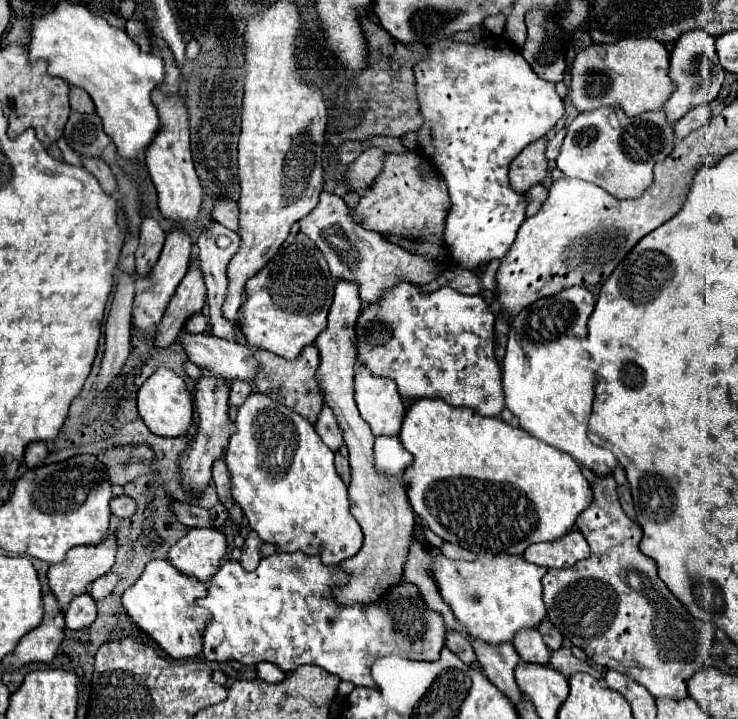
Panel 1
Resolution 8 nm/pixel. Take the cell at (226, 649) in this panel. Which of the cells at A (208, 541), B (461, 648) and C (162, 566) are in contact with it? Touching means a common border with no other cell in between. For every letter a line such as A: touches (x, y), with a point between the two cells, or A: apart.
A: touches (215, 572)
B: touches (445, 637)
C: touches (207, 615)

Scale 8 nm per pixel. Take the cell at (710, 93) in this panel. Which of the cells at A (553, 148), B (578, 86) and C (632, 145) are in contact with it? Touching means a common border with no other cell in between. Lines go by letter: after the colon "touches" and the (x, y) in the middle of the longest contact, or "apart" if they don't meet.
A: apart
B: touches (670, 80)
C: touches (666, 119)

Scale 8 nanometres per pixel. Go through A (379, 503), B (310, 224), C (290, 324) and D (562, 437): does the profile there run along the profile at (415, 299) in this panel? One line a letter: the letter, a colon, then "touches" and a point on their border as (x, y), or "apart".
A: touches (353, 336)
B: touches (391, 286)
C: apart
D: touches (502, 386)

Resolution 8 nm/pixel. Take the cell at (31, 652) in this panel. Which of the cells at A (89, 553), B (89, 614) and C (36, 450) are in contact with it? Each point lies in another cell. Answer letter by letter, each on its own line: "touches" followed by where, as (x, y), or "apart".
A: touches (55, 598)
B: touches (64, 620)
C: apart

